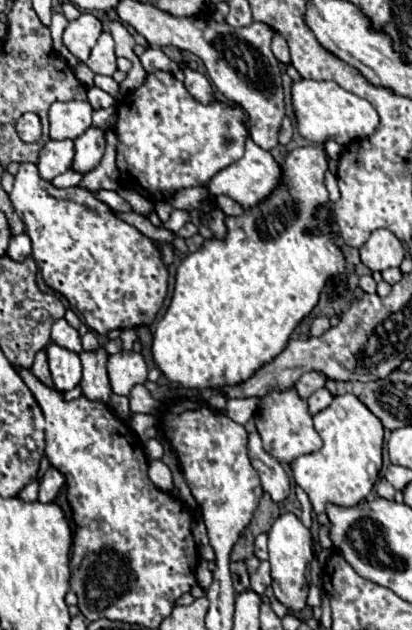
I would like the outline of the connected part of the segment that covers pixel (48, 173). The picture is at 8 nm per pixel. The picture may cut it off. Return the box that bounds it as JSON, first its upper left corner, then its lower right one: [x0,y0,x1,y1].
[38,141,74,181]

